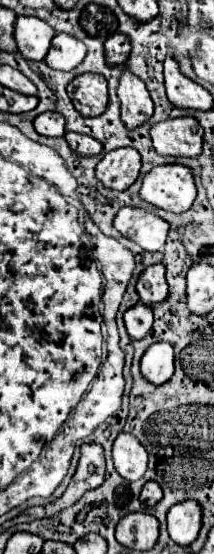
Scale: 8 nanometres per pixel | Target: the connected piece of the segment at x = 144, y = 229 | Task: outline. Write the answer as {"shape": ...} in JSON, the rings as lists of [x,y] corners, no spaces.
{"shape":[[[122,207],[114,219],[114,227],[144,251],[160,251],[168,239],[168,223],[138,207]]]}

